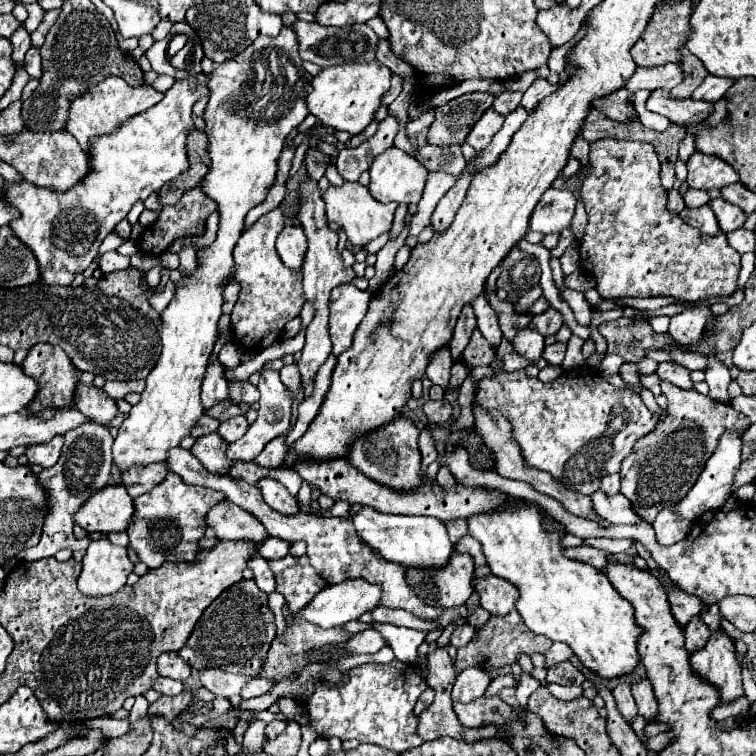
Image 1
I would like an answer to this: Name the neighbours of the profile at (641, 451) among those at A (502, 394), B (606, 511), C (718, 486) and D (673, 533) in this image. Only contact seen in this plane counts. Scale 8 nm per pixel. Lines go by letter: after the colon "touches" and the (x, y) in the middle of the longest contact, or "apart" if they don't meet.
A: touches (636, 441)
B: touches (631, 505)
C: touches (709, 457)
D: touches (662, 508)

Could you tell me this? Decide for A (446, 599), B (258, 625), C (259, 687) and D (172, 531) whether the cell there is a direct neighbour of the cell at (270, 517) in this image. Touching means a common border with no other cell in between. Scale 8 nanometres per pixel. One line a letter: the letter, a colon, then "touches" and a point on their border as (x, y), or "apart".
A: touches (418, 595)
B: apart
C: apart
D: touches (197, 484)

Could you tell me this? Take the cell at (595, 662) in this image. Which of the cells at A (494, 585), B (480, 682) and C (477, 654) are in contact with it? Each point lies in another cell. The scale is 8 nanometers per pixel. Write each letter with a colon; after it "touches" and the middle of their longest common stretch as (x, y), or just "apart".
A: touches (512, 584)
B: apart
C: touches (529, 628)

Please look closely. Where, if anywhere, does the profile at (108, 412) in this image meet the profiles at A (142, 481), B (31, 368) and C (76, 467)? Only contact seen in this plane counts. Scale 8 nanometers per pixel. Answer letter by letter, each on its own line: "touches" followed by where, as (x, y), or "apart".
A: apart
B: touches (74, 391)
C: touches (97, 423)

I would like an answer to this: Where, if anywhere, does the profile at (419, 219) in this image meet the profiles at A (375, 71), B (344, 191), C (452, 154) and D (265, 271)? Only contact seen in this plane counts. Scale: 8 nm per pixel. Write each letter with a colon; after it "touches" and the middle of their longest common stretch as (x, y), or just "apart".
A: apart
B: apart
C: touches (443, 171)
D: apart

